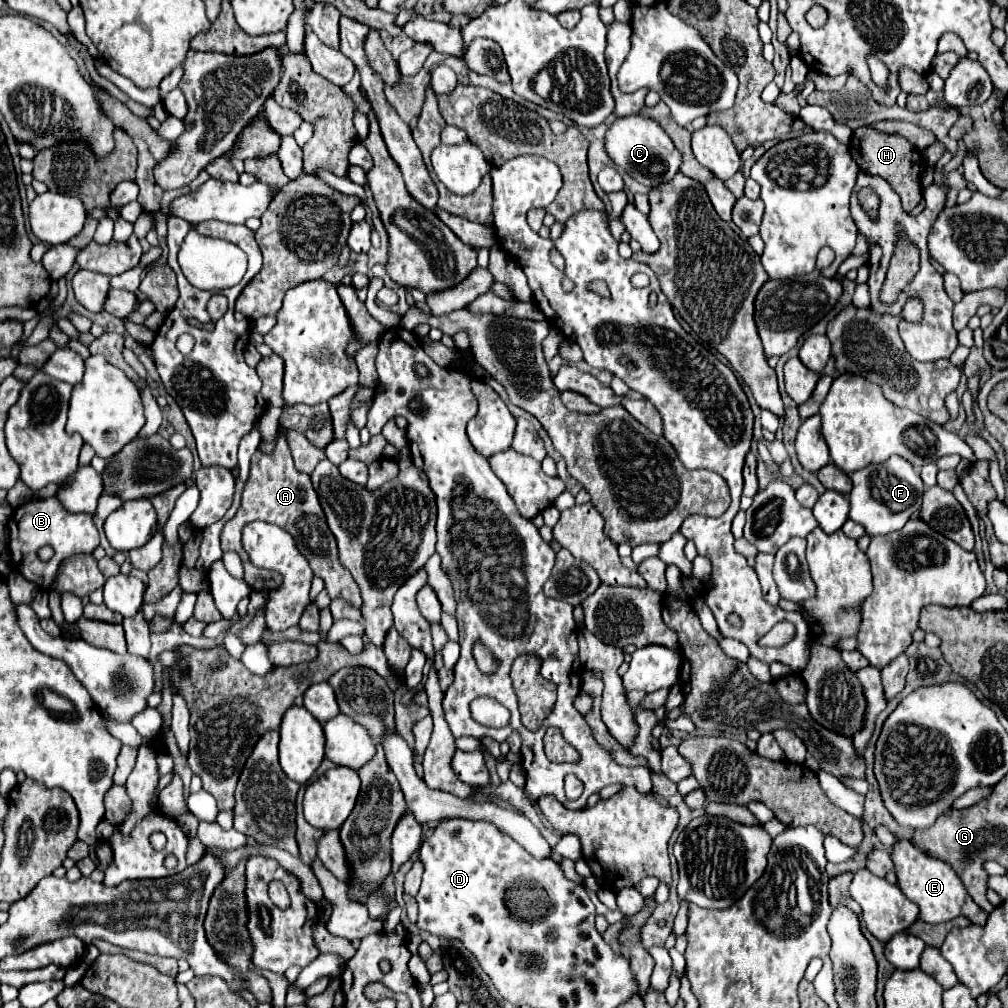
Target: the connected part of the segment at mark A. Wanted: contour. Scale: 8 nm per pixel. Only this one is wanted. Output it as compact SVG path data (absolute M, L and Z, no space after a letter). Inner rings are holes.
M279 428L277 446L271 456L265 456L259 452L253 454L249 480L245 482L245 488L241 492L241 506L239 506L237 514L231 520L227 520L227 524L221 530L223 552L233 550L241 556L243 570L245 570L245 582L249 584L249 588L253 592L271 592L271 590L279 588L279 584L281 584L281 574L277 574L273 570L265 570L265 568L255 568L241 544L243 526L247 526L249 522L255 522L255 520L263 520L263 518L269 524L285 528L293 536L295 544L299 544L299 550L303 552L303 556L307 556L313 574L325 582L325 590L329 592L329 596L333 600L343 598L347 602L351 602L353 606L361 608L363 600L359 594L359 586L355 584L353 576L343 568L343 564L339 564L337 542L327 526L327 518L325 518L325 512L317 500L317 492L313 490L309 474L295 470L291 450L287 444L287 432L283 428Z

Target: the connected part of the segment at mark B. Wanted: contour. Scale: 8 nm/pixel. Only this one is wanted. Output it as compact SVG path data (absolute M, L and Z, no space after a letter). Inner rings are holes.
M57 498L25 502L23 506L13 510L7 528L9 528L9 554L13 566L43 592L51 590L51 584L55 582L59 564L63 560L77 554L93 554L93 550L99 546L99 532L93 524L93 516L71 514L59 504ZM41 546L51 546L55 550L55 556L49 562L41 562L37 558L37 550Z

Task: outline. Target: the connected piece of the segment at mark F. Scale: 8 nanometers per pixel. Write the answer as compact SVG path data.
M891 456L883 464L871 464L851 474L853 490L849 494L849 518L861 524L869 536L891 534L905 526L905 522L919 510L923 496L923 482L915 468L901 456Z

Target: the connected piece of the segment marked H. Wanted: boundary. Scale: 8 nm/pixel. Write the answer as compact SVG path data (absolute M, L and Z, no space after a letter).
M861 126L853 132L849 150L861 170L865 170L867 174L873 174L873 176L881 176L893 186L893 190L899 194L903 210L907 214L921 202L923 196L921 196L919 176L925 170L925 160L923 160L921 152L907 138L897 136L897 134L881 134L867 126Z

